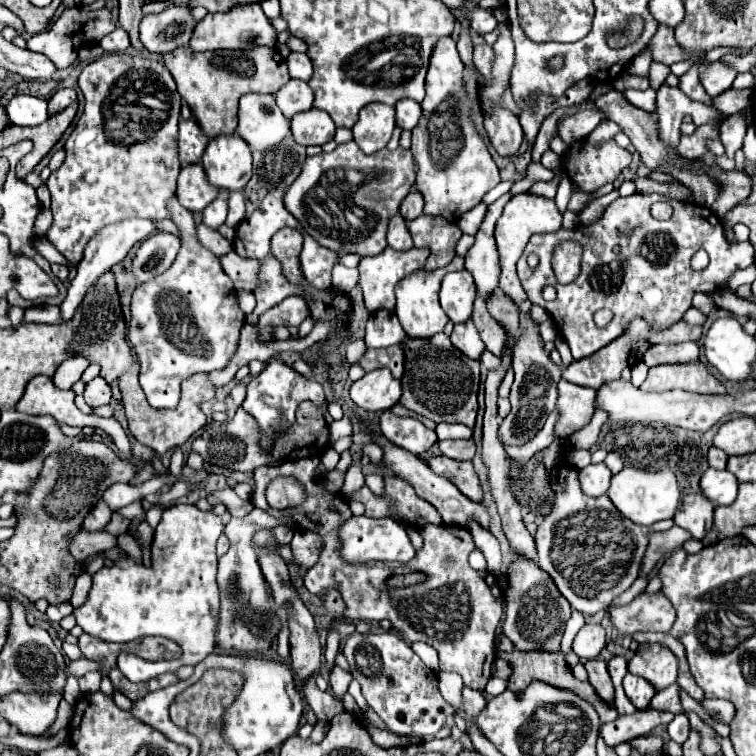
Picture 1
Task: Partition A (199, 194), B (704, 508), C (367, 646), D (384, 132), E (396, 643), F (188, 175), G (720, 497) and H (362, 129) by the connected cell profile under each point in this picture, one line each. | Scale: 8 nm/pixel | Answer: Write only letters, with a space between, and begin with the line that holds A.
A F
B
C E
D H
G

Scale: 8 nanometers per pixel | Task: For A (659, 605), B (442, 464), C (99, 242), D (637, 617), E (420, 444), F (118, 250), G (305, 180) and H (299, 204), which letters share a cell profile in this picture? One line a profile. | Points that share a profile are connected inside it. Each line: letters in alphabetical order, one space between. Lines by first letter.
A D
B
C F
E
G H

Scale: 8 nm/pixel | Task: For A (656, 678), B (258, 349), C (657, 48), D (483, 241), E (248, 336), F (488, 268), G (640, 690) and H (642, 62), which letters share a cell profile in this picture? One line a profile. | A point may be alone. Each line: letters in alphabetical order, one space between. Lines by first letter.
A
B E
C
D F
G
H

